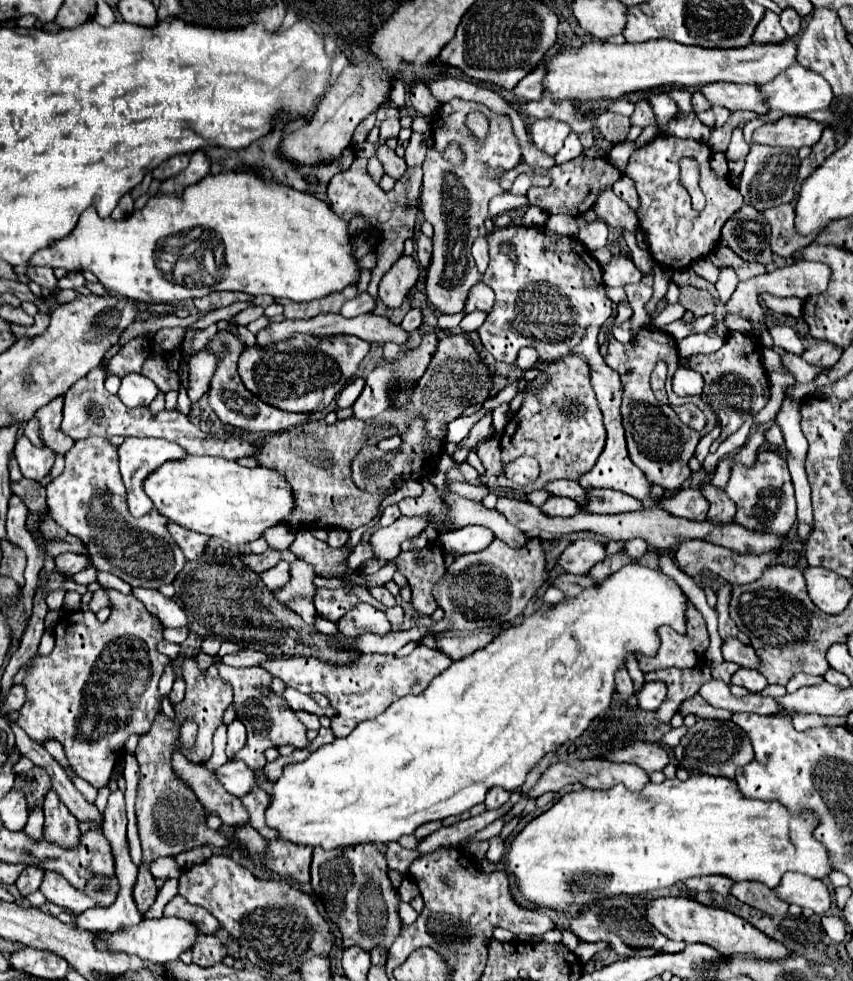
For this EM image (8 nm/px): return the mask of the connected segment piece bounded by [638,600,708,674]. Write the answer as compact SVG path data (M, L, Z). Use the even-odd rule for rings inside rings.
M690 600L686 604L686 612L686 634L678 634L668 626L660 626L660 648L656 656L638 656L638 664L644 674L670 666L692 668L704 658L704 650L708 648L708 632L704 618Z

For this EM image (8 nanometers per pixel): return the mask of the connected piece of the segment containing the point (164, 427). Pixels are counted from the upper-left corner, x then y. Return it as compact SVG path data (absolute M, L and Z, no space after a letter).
M94 368L92 372L88 372L82 380L78 380L78 384L74 384L68 392L66 392L66 400L64 400L64 420L62 420L62 432L68 434L74 440L82 440L82 438L90 438L90 436L102 436L102 438L110 438L110 436L154 436L154 438L164 438L170 442L176 442L178 446L182 446L188 454L196 454L196 456L222 456L226 460L236 460L242 456L252 456L256 452L256 444L240 440L240 438L214 438L208 436L204 432L200 432L200 428L196 424L192 424L188 420L188 416L184 416L178 410L162 410L158 414L152 414L148 406L136 406L136 408L128 408L122 404L122 400L116 394L110 394L104 388L104 378L106 372L104 368Z

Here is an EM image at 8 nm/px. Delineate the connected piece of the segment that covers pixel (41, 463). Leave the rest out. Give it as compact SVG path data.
M24 434L16 442L14 456L18 460L18 466L20 466L22 474L30 480L42 480L54 464L54 452L46 446L44 448L34 446Z

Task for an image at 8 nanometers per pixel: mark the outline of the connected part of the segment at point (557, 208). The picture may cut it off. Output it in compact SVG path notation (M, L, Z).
M592 146L588 150L584 150L578 158L566 162L566 164L556 164L550 170L542 172L546 176L552 178L550 186L532 186L528 190L528 200L530 204L538 206L542 212L548 214L570 214L570 216L578 216L584 214L586 210L592 208L592 204L596 202L598 194L608 186L614 184L618 180L618 172L608 164L606 160L606 152L600 150L598 146Z

